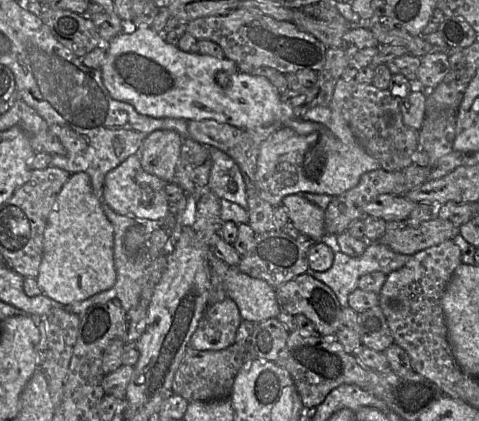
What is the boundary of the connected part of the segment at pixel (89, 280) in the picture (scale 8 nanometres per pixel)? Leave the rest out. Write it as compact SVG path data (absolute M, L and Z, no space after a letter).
M70 174L49 214L44 230L43 256L35 278L42 293L59 304L69 305L83 301L97 293L109 290L117 279L114 264L114 230L95 196L89 175Z

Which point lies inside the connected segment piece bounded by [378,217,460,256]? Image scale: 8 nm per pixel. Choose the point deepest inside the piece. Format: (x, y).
(409, 240)

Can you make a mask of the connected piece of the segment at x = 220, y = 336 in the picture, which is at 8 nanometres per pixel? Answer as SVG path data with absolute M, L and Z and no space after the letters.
M230 298L209 305L190 338L189 345L199 351L223 350L234 344L242 321L237 304Z

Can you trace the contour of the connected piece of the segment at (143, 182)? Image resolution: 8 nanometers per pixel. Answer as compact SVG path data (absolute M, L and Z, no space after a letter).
M135 154L106 174L103 196L108 206L116 213L131 216L139 220L137 222L156 224L167 221L170 215L164 190L165 185L165 181L143 170L140 160Z

